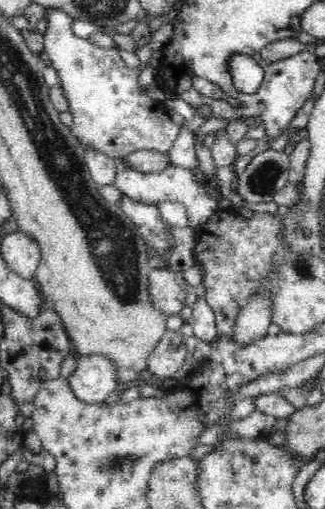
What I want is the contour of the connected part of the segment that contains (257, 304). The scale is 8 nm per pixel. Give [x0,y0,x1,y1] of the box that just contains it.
[231,289,273,347]

